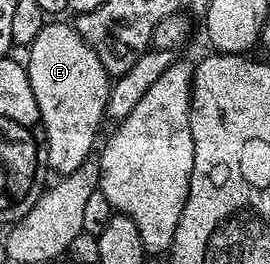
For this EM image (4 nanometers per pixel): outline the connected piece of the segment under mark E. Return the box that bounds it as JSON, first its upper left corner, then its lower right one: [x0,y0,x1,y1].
[26,19,110,175]

